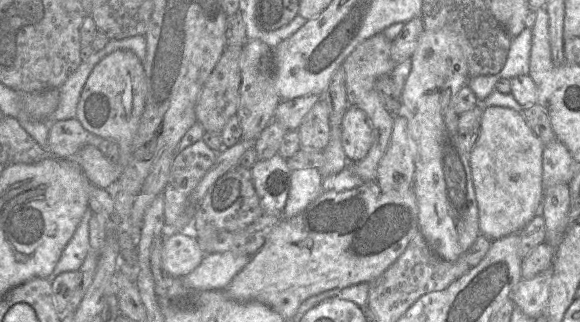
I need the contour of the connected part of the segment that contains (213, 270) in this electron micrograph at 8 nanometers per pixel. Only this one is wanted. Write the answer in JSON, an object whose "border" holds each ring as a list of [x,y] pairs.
{"border":[[[232,252],[206,254],[201,264],[182,281],[185,286],[197,290],[225,290],[251,257]]]}

